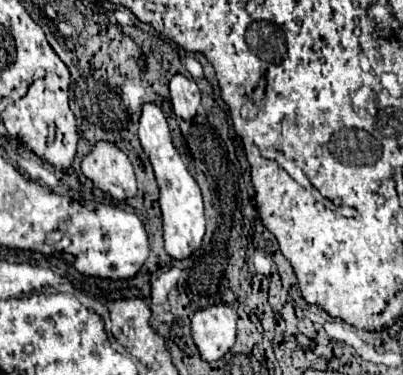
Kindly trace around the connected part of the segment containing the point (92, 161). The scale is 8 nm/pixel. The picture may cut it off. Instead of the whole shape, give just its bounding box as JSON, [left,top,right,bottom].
[83,142,137,200]

